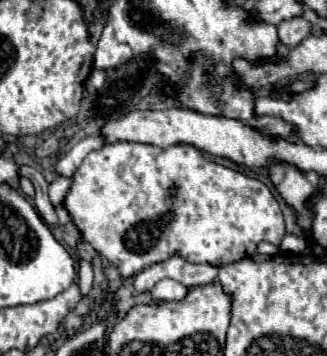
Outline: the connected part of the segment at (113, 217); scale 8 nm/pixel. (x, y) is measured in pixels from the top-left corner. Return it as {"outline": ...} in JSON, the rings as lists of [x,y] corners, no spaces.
{"outline":[[[115,142],[115,144],[105,144],[103,148],[99,150],[93,150],[87,154],[87,158],[81,162],[81,166],[77,168],[77,172],[73,174],[73,180],[71,180],[71,190],[69,194],[65,196],[65,202],[63,206],[67,208],[67,212],[71,214],[73,218],[73,224],[79,228],[79,232],[83,234],[83,238],[101,254],[105,256],[111,264],[117,266],[117,270],[129,278],[137,272],[141,272],[143,268],[151,266],[151,264],[157,264],[157,262],[163,262],[175,254],[183,256],[187,262],[191,264],[211,264],[211,266],[225,266],[225,264],[231,264],[231,262],[237,262],[237,260],[243,260],[243,258],[255,258],[257,254],[257,246],[259,242],[269,242],[273,246],[279,246],[283,236],[285,236],[285,224],[283,224],[283,214],[281,214],[281,208],[279,208],[279,202],[273,198],[271,190],[259,182],[259,180],[253,180],[253,178],[247,178],[245,174],[241,172],[235,172],[231,168],[225,168],[221,164],[215,164],[211,160],[207,160],[195,146],[191,144],[175,144],[175,146],[169,146],[169,148],[159,148],[159,146],[153,146],[153,144],[135,144],[135,142]]]}

